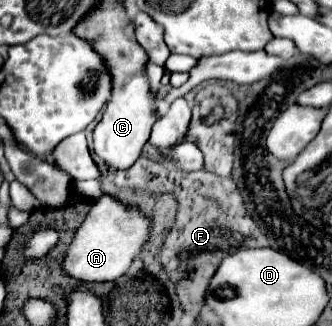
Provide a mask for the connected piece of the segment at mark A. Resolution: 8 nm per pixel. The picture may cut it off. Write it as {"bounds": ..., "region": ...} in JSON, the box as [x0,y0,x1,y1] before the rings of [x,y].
{"bounds":[60,195,150,283],"region":[[[102,195],[94,201],[84,223],[76,229],[76,235],[68,245],[68,251],[60,265],[70,277],[78,281],[86,281],[86,283],[114,281],[130,267],[138,251],[142,249],[144,241],[148,239],[148,231],[150,231],[150,221],[146,217],[126,209],[116,199]]]}

